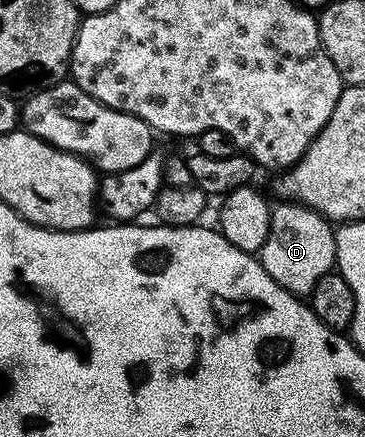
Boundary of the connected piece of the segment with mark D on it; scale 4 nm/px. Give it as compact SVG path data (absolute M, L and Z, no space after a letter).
M282 200L279 203L279 206L275 205L270 211L268 240L264 240L262 245L260 261L264 272L268 272L268 276L272 276L272 280L276 280L276 284L280 284L280 288L284 288L289 294L295 296L308 296L312 292L312 288L316 288L320 276L331 273L335 269L336 240L334 235L336 230L330 219L322 214L317 214L312 208L289 200Z

